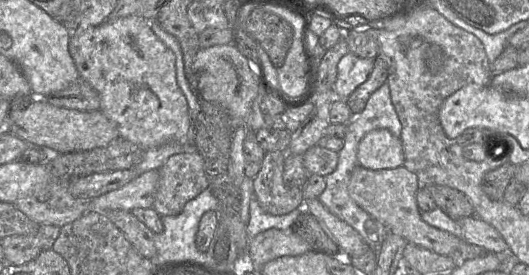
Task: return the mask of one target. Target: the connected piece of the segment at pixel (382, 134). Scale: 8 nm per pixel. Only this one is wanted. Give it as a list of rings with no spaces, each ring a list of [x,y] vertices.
[[[374,129],[363,136],[357,149],[358,165],[370,170],[394,169],[404,165],[400,137],[387,129]]]

